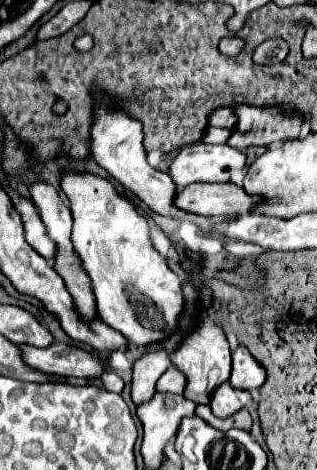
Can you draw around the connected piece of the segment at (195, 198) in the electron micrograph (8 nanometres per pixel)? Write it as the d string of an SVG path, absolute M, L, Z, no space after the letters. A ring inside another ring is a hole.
M190 183L182 191L176 191L174 205L194 215L244 215L250 213L260 199L250 197L242 187L234 183Z

